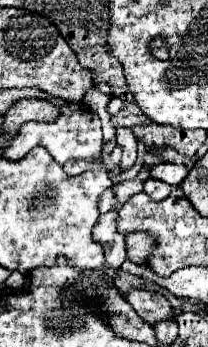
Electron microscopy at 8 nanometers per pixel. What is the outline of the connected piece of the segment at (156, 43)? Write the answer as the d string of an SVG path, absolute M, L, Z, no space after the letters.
M160 35L150 43L150 53L152 53L152 57L156 57L160 61L166 61L168 59L168 45L162 41Z

